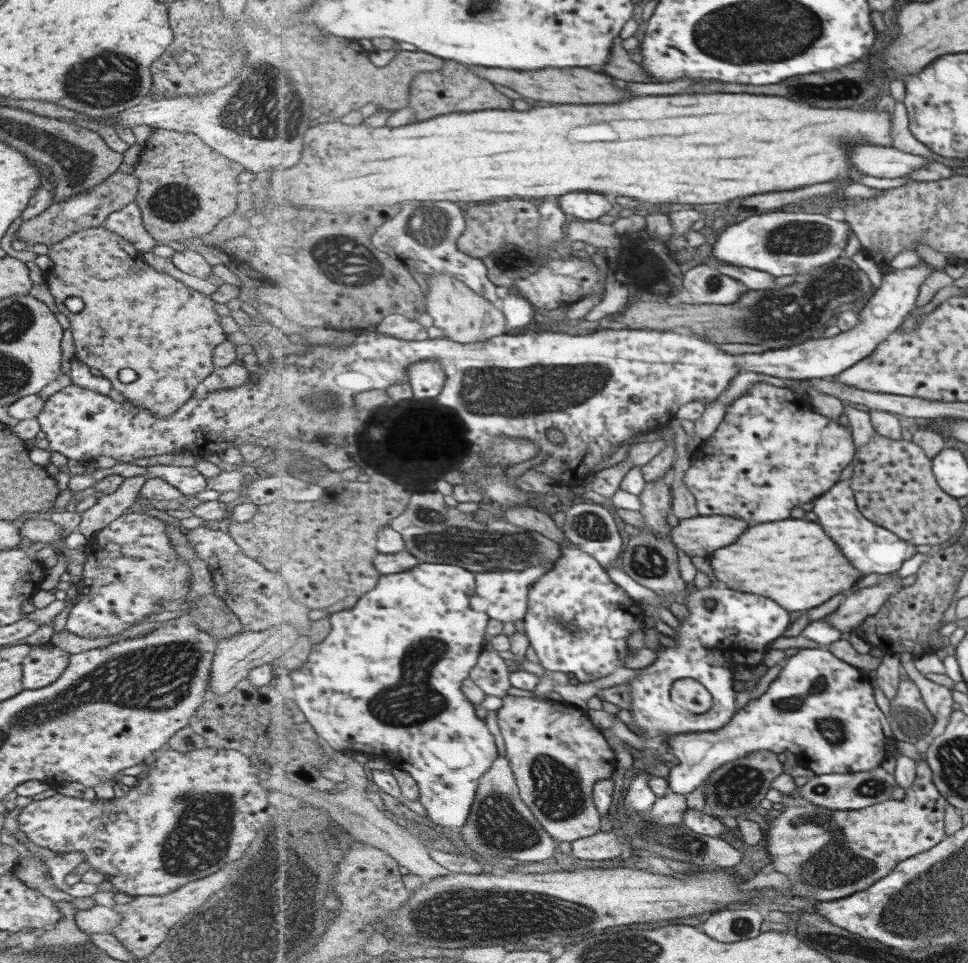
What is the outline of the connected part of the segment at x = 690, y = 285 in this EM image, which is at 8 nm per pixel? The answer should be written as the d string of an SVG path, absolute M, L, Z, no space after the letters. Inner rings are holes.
M699 264L691 268L684 273L685 289L702 304L734 304L749 291L746 284L726 275L718 267Z

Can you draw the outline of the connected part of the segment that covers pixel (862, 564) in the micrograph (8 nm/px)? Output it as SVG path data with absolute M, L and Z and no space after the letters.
M852 478L839 481L830 493L819 497L814 503L813 511L820 516L820 522L822 526L826 526L826 532L842 546L846 556L865 576L898 572L906 566L907 560L912 560L918 554L917 544L911 543L887 526L872 522L861 511Z

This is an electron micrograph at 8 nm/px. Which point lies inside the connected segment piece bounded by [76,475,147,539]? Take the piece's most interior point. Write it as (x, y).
(109, 507)

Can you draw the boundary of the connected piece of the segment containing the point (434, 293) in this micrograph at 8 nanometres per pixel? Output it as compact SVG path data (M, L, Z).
M438 273L432 275L429 282L428 295L429 314L434 318L434 326L444 330L444 337L459 343L475 343L490 340L491 338L505 335L509 332L509 318L499 303L494 303L484 298L482 294L478 294L476 290L472 290L466 282L454 278L454 275L446 273Z

